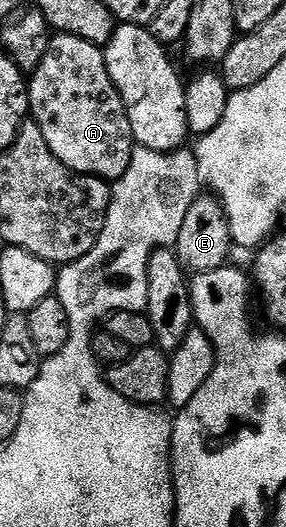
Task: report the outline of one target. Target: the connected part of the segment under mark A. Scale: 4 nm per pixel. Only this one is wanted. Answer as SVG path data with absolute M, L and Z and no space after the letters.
M55 34L50 40L44 60L31 74L29 87L31 118L40 125L44 139L60 161L64 161L76 173L94 175L98 179L113 181L124 177L136 144L124 101L106 68L103 48L70 34Z

